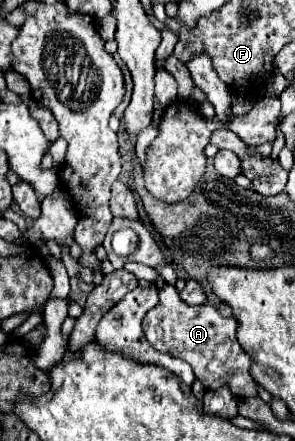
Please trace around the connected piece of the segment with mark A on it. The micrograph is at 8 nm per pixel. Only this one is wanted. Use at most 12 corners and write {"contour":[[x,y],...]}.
{"contour":[[160,289],[142,328],[204,389],[258,395],[238,321]]}

